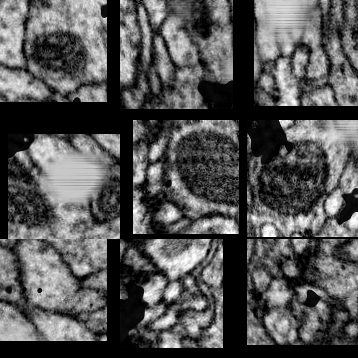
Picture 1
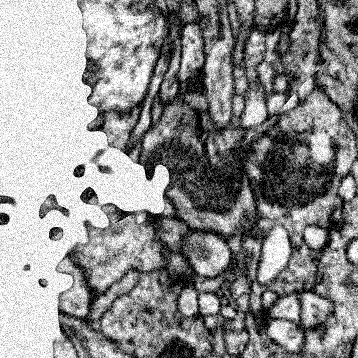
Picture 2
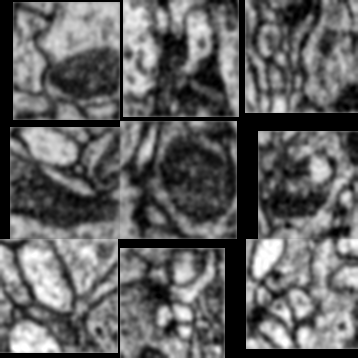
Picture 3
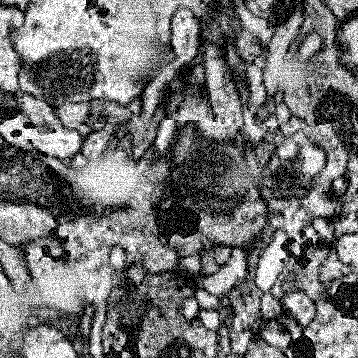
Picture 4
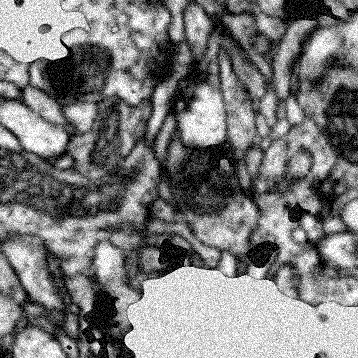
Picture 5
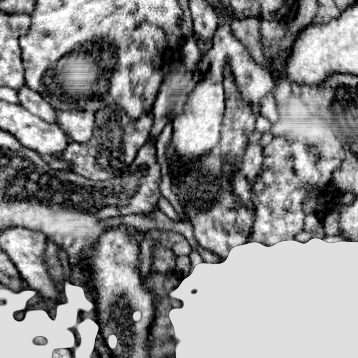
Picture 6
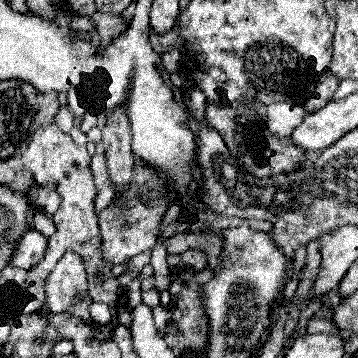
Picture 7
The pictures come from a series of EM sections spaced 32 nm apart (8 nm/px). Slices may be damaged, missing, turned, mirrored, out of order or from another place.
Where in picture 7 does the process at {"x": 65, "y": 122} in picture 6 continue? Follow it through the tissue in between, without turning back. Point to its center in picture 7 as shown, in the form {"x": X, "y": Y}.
{"x": 282, "y": 118}

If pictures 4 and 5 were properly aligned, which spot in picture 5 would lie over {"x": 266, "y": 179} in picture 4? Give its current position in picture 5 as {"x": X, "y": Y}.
{"x": 254, "y": 180}

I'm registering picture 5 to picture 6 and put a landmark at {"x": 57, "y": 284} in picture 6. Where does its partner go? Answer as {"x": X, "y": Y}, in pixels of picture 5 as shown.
{"x": 55, "y": 290}

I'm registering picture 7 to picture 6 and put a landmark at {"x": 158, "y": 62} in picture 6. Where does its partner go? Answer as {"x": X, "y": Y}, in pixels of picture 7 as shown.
{"x": 205, "y": 67}

